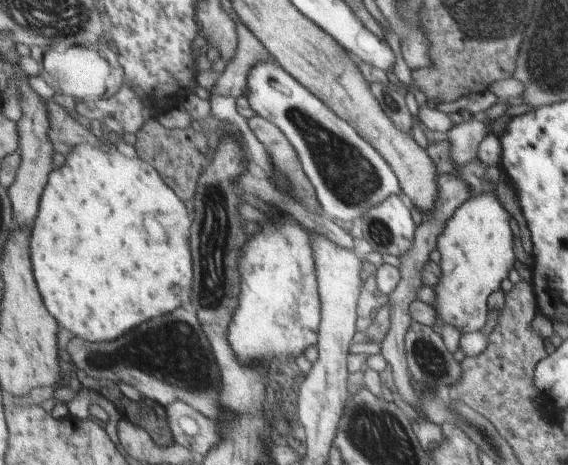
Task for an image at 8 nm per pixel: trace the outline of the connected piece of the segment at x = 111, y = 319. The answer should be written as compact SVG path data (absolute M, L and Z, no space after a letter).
M91 144L78 145L74 152L66 157L65 163L52 171L50 182L44 190L44 198L40 204L40 218L36 218L36 226L34 226L34 234L32 234L31 259L44 304L51 311L52 316L64 328L71 330L76 337L93 343L115 341L124 336L128 330L140 326L142 322L152 320L154 316L164 316L168 312L174 312L176 308L182 306L184 300L190 300L192 286L194 286L194 258L192 258L192 250L190 250L192 218L190 218L190 212L183 199L176 194L175 190L171 189L165 178L150 161L128 158L114 148L95 147Z

